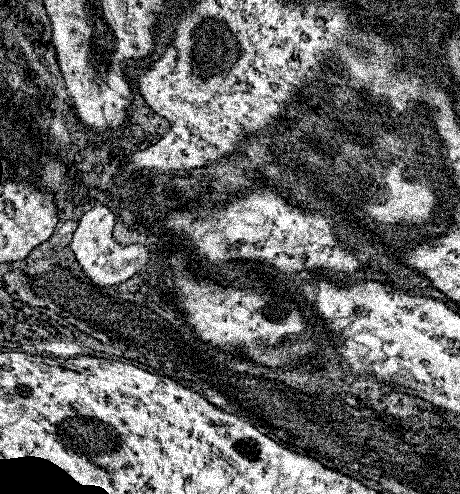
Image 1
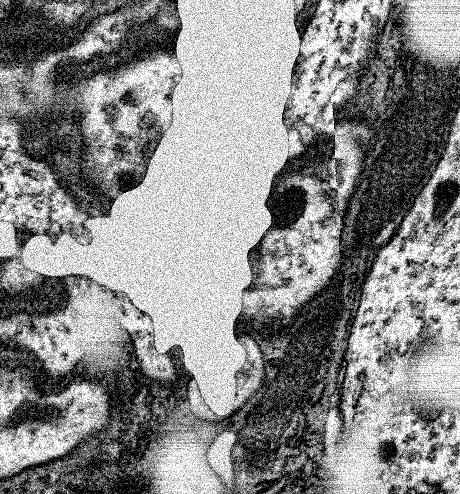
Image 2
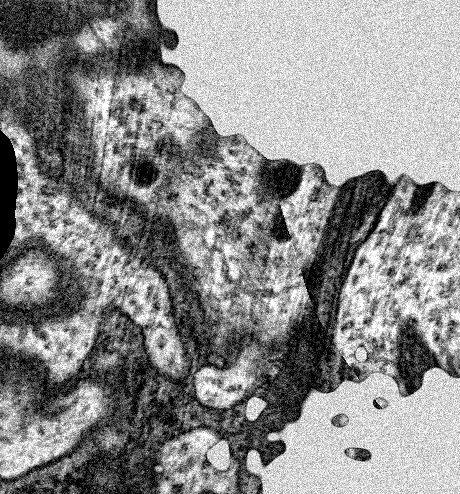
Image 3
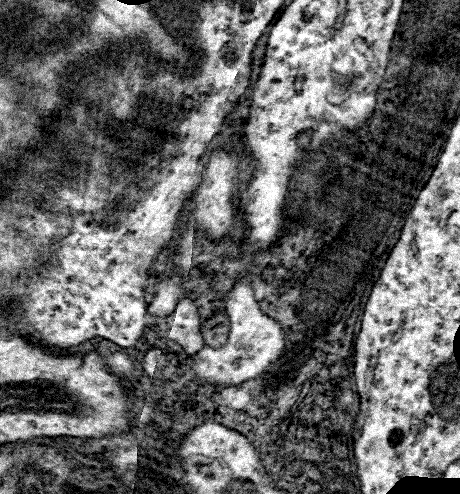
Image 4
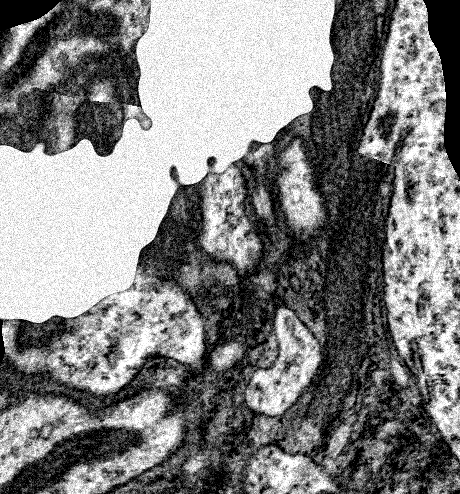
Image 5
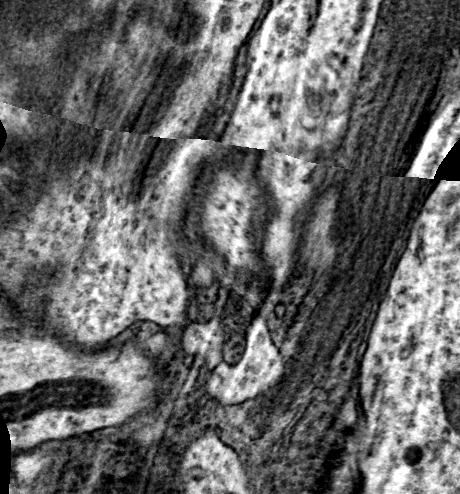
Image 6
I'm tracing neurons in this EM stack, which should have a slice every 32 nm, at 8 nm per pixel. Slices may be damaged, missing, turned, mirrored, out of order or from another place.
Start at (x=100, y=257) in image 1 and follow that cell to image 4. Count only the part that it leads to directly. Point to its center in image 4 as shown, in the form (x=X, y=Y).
(x=257, y=343)

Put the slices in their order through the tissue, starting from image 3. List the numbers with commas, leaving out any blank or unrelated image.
3, 2, 1, 5, 6, 4

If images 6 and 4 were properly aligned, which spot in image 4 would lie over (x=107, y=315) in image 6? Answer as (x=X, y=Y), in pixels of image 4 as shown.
(x=69, y=323)

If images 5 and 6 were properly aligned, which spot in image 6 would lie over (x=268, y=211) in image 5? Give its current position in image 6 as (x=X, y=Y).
(x=282, y=248)

